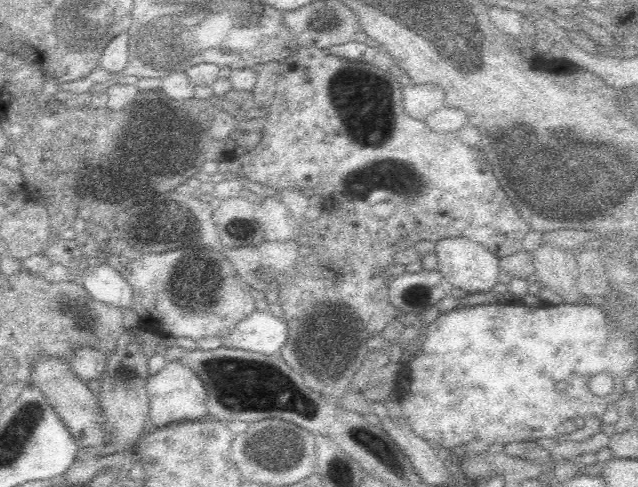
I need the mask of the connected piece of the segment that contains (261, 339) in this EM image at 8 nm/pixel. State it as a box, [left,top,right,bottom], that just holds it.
[221,310,287,355]

